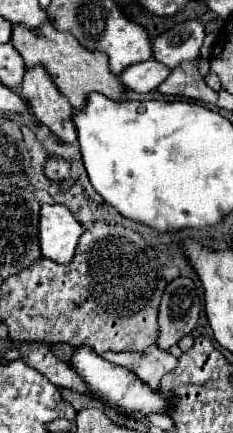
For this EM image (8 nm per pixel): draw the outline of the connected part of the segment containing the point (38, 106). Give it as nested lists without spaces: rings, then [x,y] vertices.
[[[34,66],[26,70],[22,82],[22,96],[30,104],[36,120],[52,130],[62,144],[76,142],[76,128],[72,122],[74,108],[68,98],[62,96],[42,66]]]

